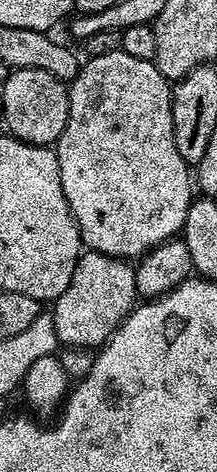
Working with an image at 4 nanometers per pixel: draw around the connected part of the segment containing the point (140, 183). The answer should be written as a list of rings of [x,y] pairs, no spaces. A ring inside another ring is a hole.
[[[119,50],[101,56],[88,56],[80,65],[80,73],[70,81],[68,88],[68,121],[66,130],[58,137],[54,145],[58,158],[58,170],[62,174],[62,190],[66,194],[66,202],[70,206],[72,216],[80,231],[80,243],[87,251],[101,252],[107,256],[117,256],[119,260],[135,261],[145,256],[151,248],[165,244],[167,240],[179,237],[184,230],[186,214],[194,199],[194,176],[190,173],[190,165],[178,154],[178,146],[174,146],[174,118],[172,117],[172,84],[158,71],[151,60],[133,58]]]

